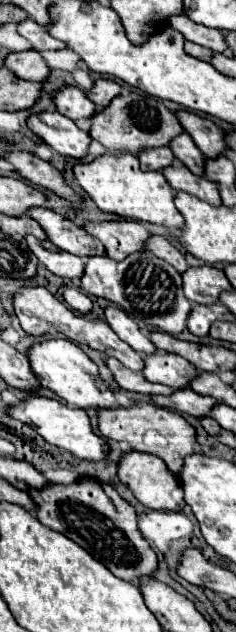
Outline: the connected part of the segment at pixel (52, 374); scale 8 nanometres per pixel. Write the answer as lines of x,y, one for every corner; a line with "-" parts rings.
51,338
51,340
35,342
27,350
27,358
41,386
55,392
69,406
75,406
75,408
115,408
119,406
115,396
109,390
101,392
101,378
99,378
97,366
83,354
83,350
75,342
67,338

